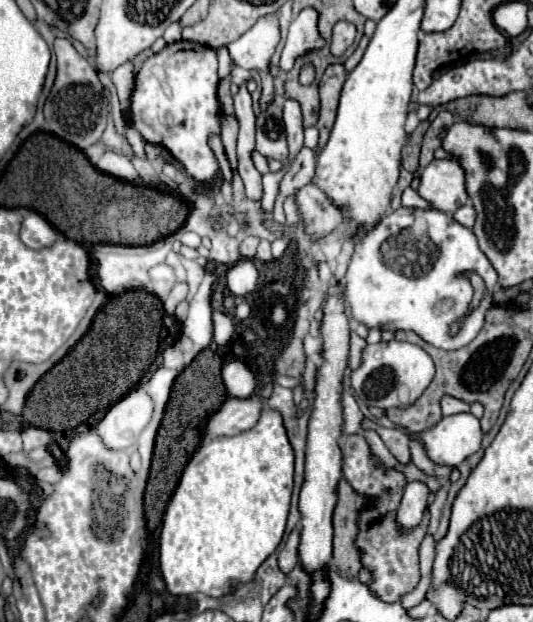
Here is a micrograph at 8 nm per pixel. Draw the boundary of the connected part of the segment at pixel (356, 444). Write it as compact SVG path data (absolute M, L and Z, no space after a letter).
M345 435L341 441L343 451L343 477L355 493L363 495L369 503L357 513L357 539L355 547L361 557L361 565L371 571L373 581L369 583L371 593L383 603L395 603L403 593L413 591L419 581L419 559L417 551L427 533L429 509L425 509L421 523L415 529L403 531L397 523L397 509L405 489L405 475L395 469L383 469L377 457L371 453L367 441L361 435Z

